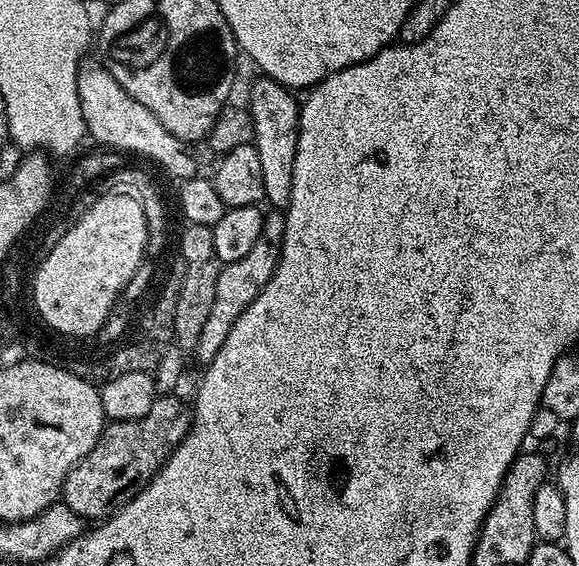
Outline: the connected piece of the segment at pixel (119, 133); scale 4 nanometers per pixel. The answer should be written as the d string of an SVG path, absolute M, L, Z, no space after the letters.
M82 62L77 68L77 92L79 93L79 105L83 109L83 121L88 138L94 139L94 144L105 149L112 149L122 153L130 151L133 155L142 155L145 159L150 159L153 163L158 163L169 175L174 175L177 181L184 181L194 178L198 174L197 159L192 155L190 148L179 137L175 137L167 130L155 117L147 105L139 105L123 85L119 85L116 74L108 66L100 67L97 63Z

